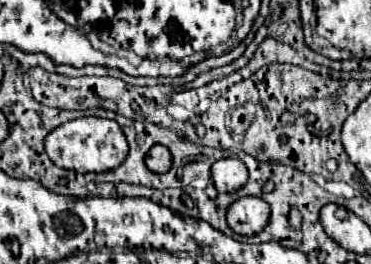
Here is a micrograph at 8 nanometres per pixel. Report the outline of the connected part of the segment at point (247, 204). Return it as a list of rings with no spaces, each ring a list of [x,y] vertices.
[[[242,197],[228,209],[228,225],[238,235],[256,235],[270,221],[270,207],[260,197]]]

